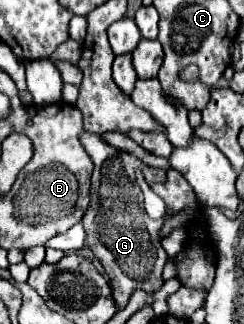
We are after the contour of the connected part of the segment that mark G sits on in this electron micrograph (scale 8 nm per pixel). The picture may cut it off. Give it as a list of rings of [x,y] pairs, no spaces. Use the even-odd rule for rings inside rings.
[[[82,132],[80,136],[84,150],[90,154],[94,162],[94,174],[92,174],[92,186],[90,186],[90,204],[86,208],[86,214],[82,216],[82,226],[86,230],[86,246],[94,252],[94,256],[104,266],[114,300],[118,308],[124,308],[132,296],[134,290],[146,290],[146,292],[158,292],[164,284],[162,280],[162,268],[168,260],[166,250],[162,248],[160,230],[168,218],[172,218],[172,210],[168,208],[166,214],[158,220],[152,220],[142,202],[142,190],[136,182],[136,170],[142,170],[148,186],[154,182],[164,182],[166,172],[148,168],[132,154],[126,154],[122,150],[116,150],[100,140],[98,134]]]

